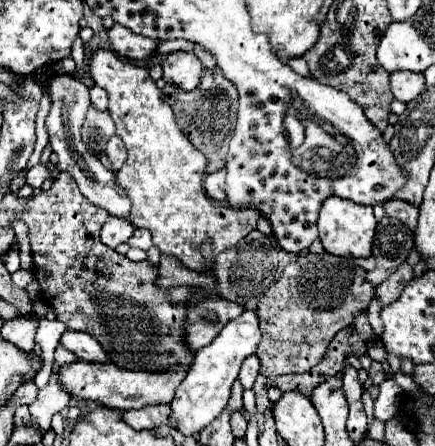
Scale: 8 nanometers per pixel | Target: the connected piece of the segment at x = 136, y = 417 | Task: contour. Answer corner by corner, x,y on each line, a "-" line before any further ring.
154,404
154,406
144,406
138,410
120,410
122,420
126,420
134,430
150,430
158,424
170,424
168,414
170,414
170,406
168,404

